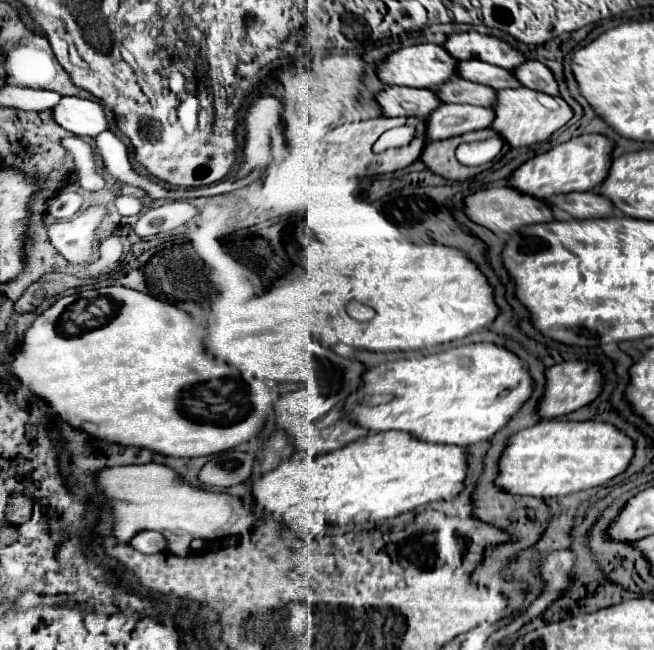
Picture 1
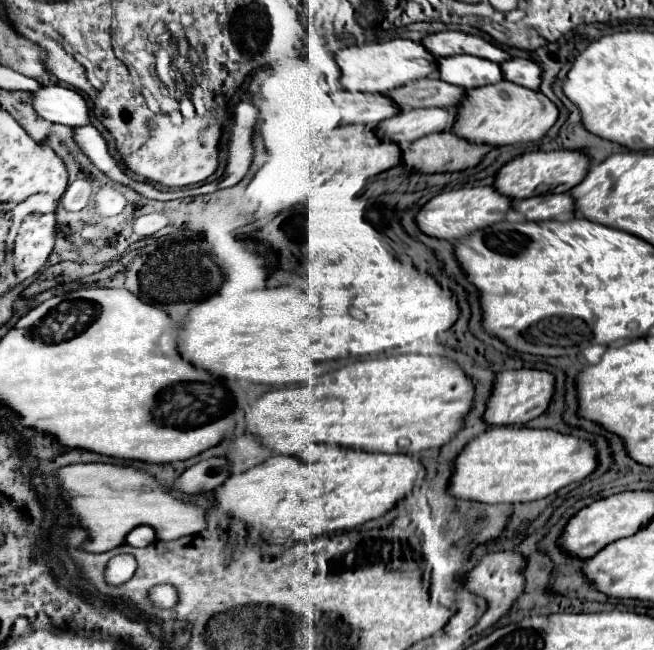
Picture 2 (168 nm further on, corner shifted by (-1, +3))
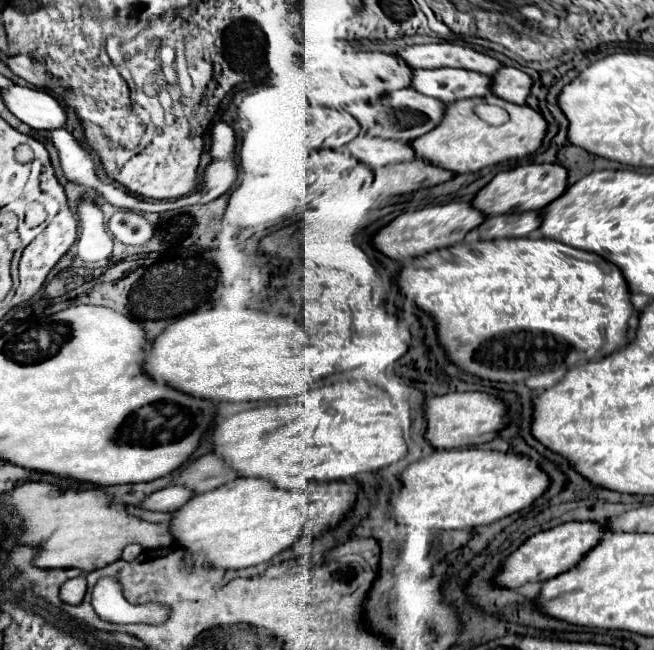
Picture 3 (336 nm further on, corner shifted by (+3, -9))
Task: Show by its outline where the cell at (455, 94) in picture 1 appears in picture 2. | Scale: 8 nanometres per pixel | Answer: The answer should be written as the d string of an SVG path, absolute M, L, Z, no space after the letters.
M437 78L413 80L405 86L393 88L387 96L399 104L401 110L417 110L417 108L453 108L463 100L463 88L447 84Z

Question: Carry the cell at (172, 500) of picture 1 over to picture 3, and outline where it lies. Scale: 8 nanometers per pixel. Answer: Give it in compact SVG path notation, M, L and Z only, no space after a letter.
M27 482L13 492L3 494L1 502L23 518L25 530L21 542L41 548L35 558L35 566L39 568L79 568L81 572L93 572L95 568L119 560L127 544L167 548L175 542L167 524L153 524L127 514L127 510L117 506L113 496L103 488L63 490L49 482Z

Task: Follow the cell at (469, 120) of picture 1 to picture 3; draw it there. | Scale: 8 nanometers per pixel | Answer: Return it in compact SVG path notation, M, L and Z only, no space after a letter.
M357 136L353 142L345 146L345 150L369 166L387 166L415 158L411 142L381 140L375 136Z

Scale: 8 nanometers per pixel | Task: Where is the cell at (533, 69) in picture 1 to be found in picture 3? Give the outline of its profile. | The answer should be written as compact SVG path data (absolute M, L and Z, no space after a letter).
M503 66L495 76L491 84L491 92L495 96L501 96L503 100L511 100L515 104L525 104L523 96L529 94L531 88L531 78L517 68Z

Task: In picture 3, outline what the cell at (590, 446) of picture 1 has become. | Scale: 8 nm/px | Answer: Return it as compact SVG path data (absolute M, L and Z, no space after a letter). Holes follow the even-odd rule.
M459 448L437 450L429 458L411 464L403 474L403 488L391 500L391 516L403 524L431 524L439 530L477 528L529 508L551 486L547 472L523 454ZM479 450L479 452L461 452Z

